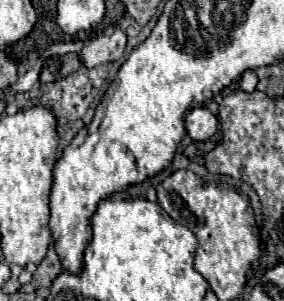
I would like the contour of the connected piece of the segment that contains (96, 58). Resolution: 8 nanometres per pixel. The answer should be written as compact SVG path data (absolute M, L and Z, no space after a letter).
M116 29L114 35L110 35L110 37L100 35L100 37L92 39L90 43L86 43L86 47L80 53L80 59L82 59L84 67L92 69L102 63L120 59L124 53L124 47L126 47L126 35L120 29Z

